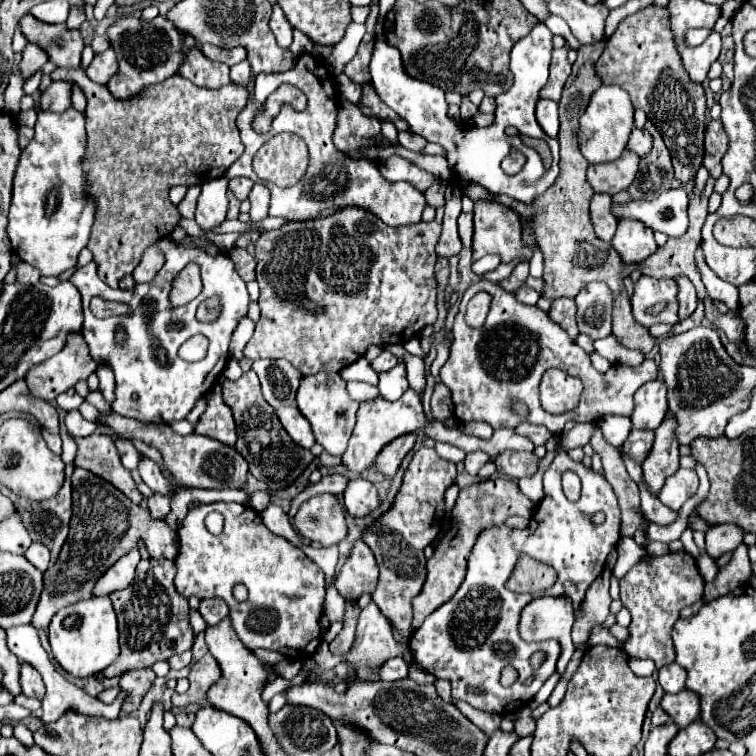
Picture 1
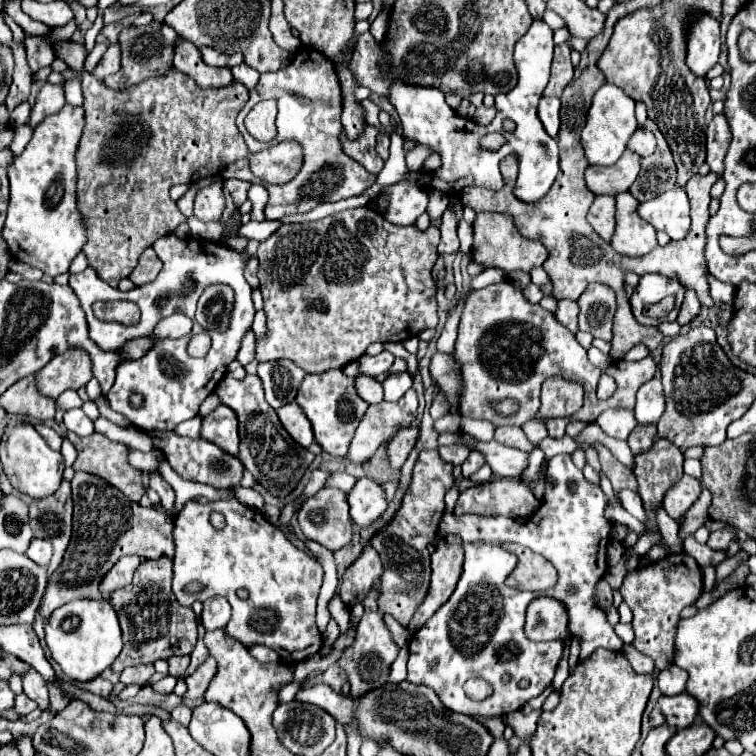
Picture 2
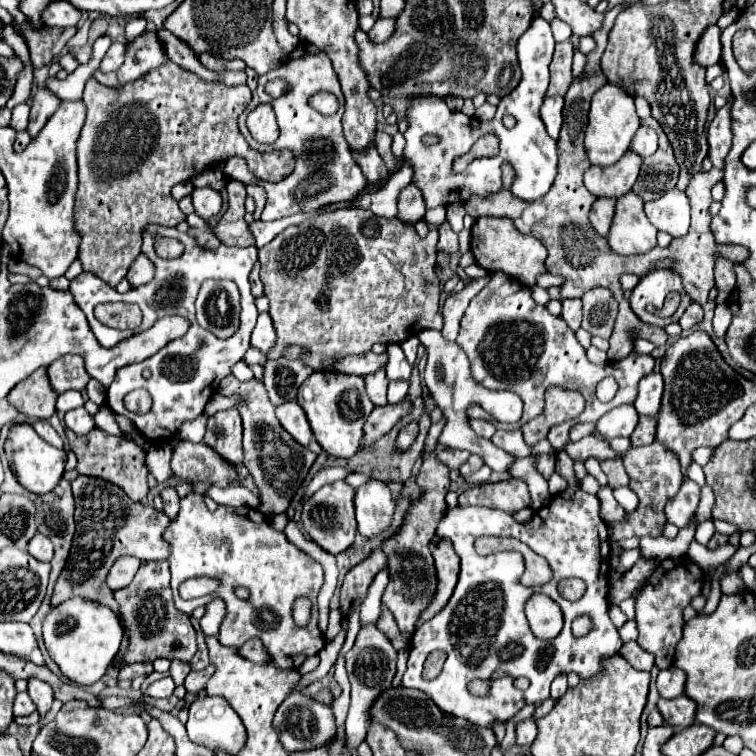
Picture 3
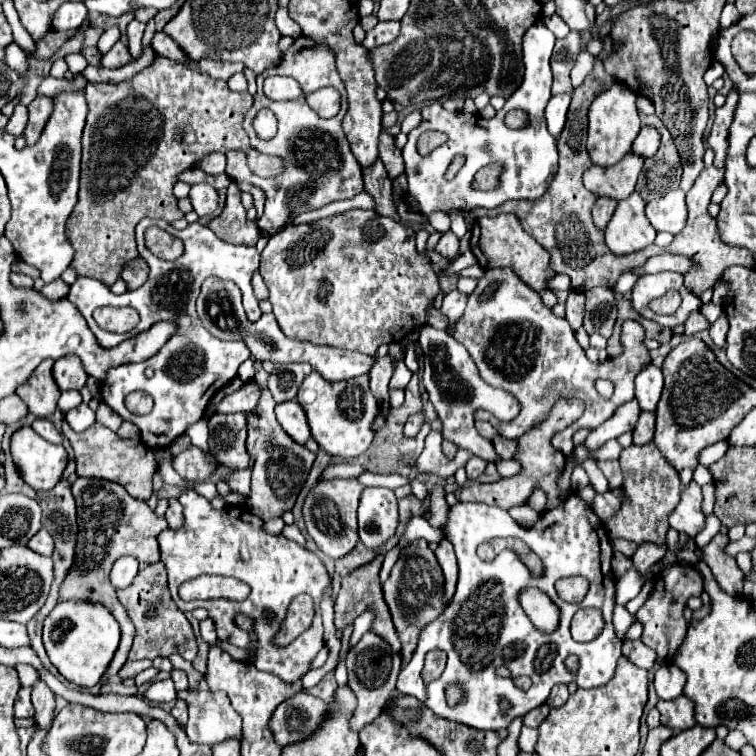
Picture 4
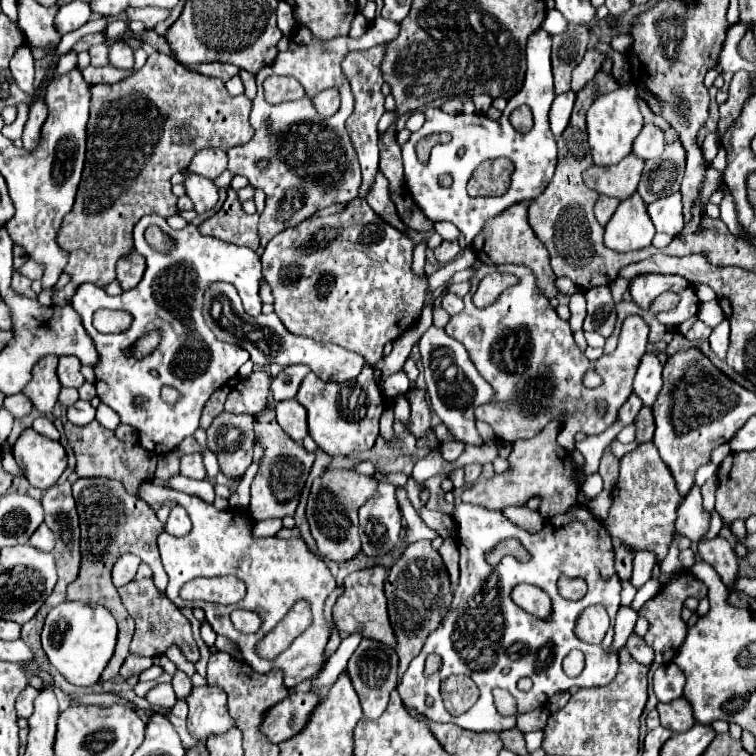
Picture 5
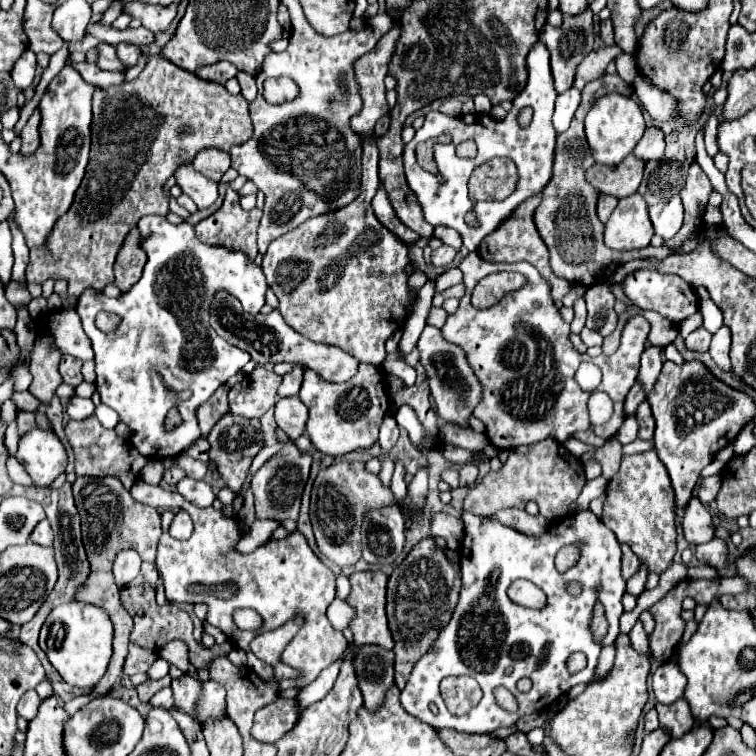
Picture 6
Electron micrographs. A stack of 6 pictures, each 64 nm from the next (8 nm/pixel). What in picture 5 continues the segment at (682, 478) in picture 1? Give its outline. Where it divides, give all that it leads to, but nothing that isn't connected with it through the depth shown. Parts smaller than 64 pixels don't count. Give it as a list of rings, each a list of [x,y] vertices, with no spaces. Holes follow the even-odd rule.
[[[694,486],[678,508],[676,532],[692,542],[700,542],[708,528],[710,528],[710,512],[704,510],[700,488]]]

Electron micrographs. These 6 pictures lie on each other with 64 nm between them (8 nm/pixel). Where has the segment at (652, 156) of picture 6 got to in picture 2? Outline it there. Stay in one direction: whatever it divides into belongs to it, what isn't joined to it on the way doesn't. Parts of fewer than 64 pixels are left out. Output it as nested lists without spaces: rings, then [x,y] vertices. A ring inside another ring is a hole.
[[[638,128],[638,130],[632,134],[632,138],[630,138],[630,142],[628,142],[628,148],[630,148],[632,152],[640,154],[640,156],[650,156],[650,154],[654,154],[654,150],[656,150],[656,138],[654,138],[654,134],[652,134],[650,130]]]

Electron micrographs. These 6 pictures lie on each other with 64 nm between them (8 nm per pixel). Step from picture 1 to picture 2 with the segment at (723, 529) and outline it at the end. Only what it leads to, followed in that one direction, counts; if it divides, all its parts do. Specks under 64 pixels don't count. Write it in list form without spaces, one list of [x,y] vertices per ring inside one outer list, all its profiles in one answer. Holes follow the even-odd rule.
[[[724,528],[724,530],[718,530],[718,532],[712,532],[710,534],[710,540],[708,540],[708,546],[712,550],[726,550],[728,544],[736,538],[736,534],[730,530],[730,528]]]

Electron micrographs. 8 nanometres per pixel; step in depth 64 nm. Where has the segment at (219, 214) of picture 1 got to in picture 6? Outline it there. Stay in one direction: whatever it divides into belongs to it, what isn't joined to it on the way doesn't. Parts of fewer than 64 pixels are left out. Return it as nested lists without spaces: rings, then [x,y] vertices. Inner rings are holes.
[[[182,164],[174,172],[174,178],[176,178],[176,184],[182,188],[182,192],[196,202],[198,210],[208,208],[218,198],[218,184],[202,176],[200,172],[196,172],[192,164]]]

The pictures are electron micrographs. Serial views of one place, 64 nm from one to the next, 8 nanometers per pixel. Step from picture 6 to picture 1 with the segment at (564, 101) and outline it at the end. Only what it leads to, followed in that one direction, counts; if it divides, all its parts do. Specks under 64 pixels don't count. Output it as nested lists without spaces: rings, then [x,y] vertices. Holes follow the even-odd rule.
[[[538,100],[536,118],[538,118],[542,130],[550,138],[556,138],[556,134],[558,134],[558,104],[554,100]]]

